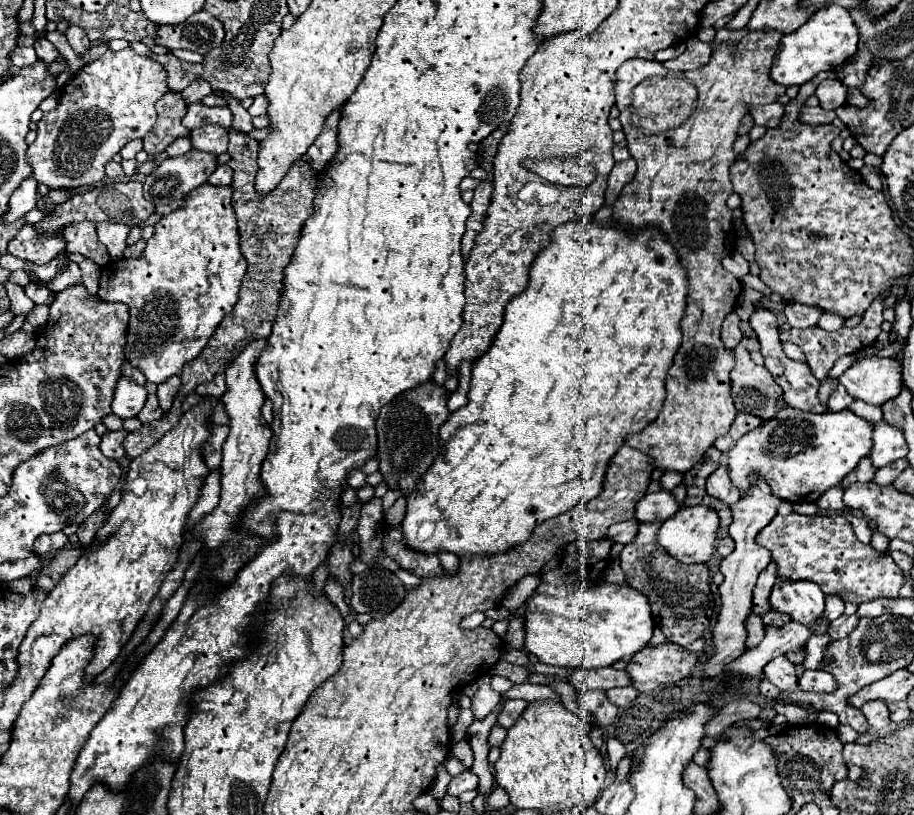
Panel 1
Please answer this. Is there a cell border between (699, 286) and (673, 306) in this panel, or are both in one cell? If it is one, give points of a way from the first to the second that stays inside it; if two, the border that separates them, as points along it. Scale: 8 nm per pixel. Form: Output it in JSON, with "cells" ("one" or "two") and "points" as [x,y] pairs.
{"cells":"two","points":[[670,241],[678,252],[680,263],[686,269],[689,281],[686,295],[686,310],[680,323],[682,342],[673,361]]}

